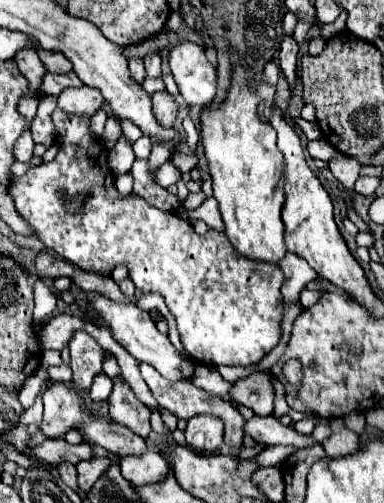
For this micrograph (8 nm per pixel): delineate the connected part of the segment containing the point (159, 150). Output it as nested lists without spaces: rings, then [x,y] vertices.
[[[152,144],[152,154],[150,154],[150,158],[148,158],[150,174],[152,174],[158,166],[162,166],[164,162],[168,162],[168,160],[170,160],[170,150],[168,150],[168,146],[164,146],[164,144]]]

